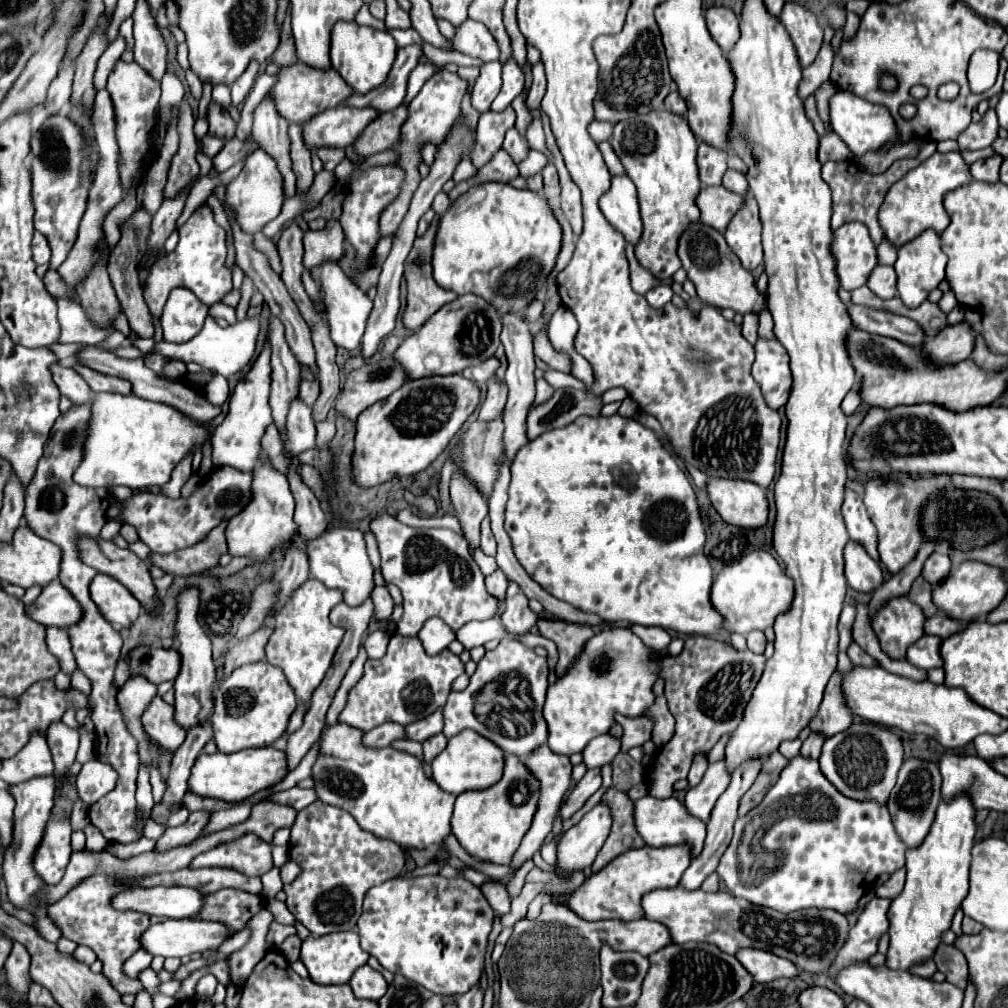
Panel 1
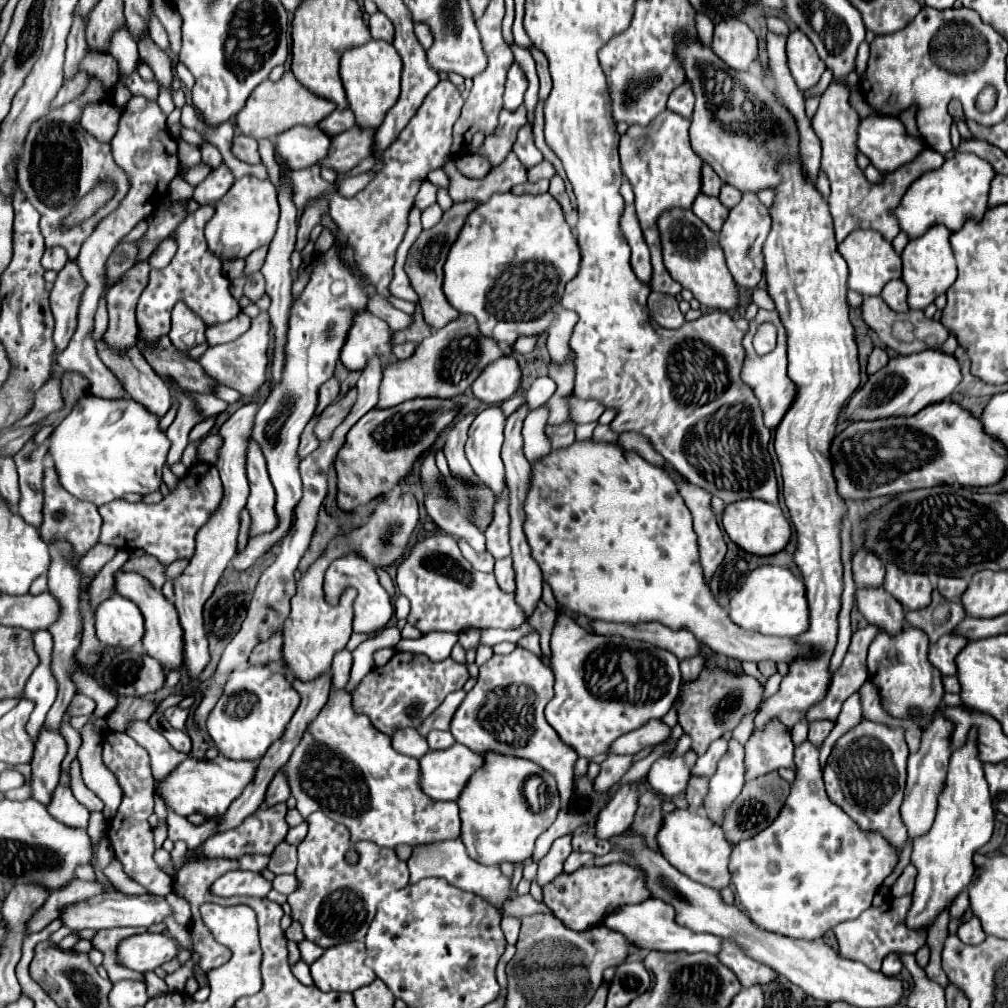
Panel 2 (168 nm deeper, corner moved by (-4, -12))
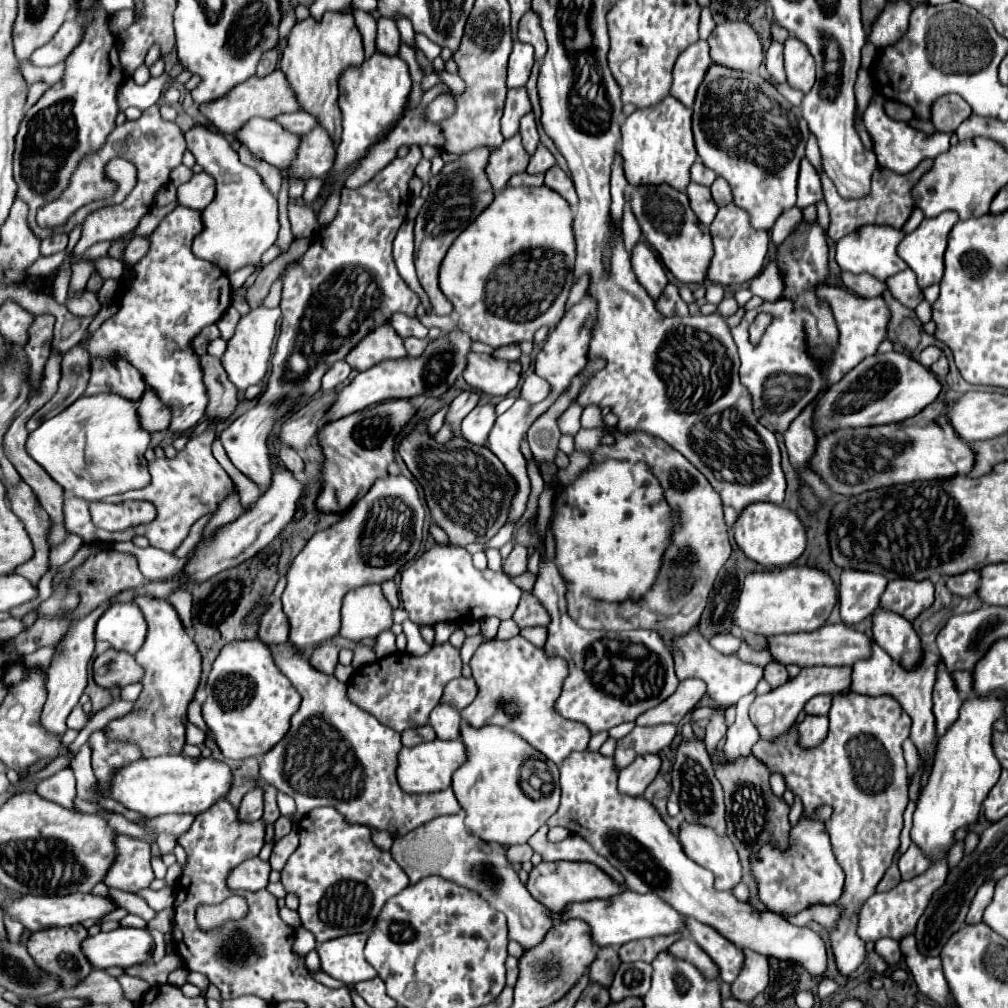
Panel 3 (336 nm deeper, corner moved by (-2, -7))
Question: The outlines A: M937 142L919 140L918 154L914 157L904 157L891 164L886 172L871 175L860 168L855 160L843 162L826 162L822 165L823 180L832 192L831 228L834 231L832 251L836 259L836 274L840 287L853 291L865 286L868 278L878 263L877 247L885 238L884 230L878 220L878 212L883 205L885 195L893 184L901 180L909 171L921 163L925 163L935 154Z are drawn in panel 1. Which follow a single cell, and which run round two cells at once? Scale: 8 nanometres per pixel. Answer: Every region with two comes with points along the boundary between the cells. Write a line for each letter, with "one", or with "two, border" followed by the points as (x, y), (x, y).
A: two, border (834, 231), (847, 221), (860, 221), (868, 230), (870, 238), (875, 245)

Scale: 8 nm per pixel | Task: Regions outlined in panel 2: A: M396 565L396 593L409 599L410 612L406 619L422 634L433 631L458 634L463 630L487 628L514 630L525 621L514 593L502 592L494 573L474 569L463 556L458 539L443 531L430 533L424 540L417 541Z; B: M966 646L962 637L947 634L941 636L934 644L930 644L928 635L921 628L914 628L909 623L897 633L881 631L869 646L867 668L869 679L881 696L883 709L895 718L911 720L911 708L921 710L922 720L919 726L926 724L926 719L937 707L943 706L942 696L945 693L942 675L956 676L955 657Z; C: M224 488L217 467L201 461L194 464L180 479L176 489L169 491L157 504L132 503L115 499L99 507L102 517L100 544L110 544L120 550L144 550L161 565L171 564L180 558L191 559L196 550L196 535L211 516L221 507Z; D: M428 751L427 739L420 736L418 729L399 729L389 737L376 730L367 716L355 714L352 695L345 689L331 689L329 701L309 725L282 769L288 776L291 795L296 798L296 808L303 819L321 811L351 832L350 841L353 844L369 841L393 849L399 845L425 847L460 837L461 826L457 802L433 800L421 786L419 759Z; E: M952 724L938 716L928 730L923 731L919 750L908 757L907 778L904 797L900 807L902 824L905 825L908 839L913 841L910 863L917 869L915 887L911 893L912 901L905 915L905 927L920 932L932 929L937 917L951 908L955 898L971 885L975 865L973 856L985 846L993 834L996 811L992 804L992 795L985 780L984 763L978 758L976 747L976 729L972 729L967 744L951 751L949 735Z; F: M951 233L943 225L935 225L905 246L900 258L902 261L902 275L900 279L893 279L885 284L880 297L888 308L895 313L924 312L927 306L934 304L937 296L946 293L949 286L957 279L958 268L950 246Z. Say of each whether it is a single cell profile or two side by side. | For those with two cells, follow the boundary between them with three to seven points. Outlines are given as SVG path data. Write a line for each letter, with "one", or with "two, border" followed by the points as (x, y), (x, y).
A: one
B: two, border (930, 644), (927, 650), (928, 661), (942, 674)
C: one
D: two, border (391, 737), (390, 744), (397, 751), (418, 759)
E: two, border (952, 751), (948, 759), (944, 786), (937, 798), (932, 825), (927, 833), (913, 841)
F: two, border (900, 278), (906, 286), (905, 298), (910, 310)

